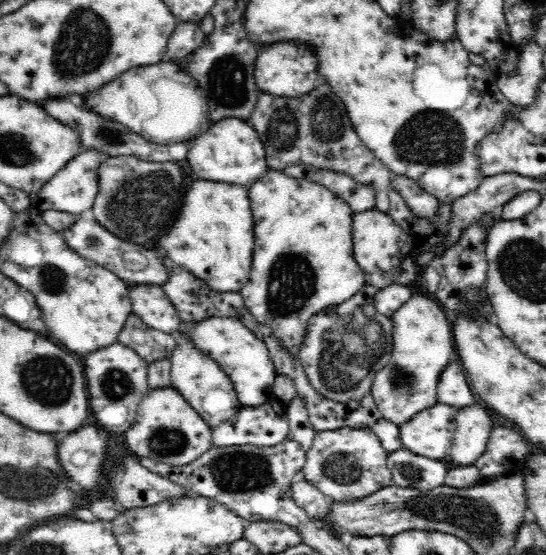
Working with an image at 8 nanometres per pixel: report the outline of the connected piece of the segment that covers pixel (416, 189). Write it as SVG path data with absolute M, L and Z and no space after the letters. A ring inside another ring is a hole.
M392 174L389 183L389 188L392 188L404 198L404 202L410 207L414 216L431 221L434 216L438 215L438 209L440 209L439 199L421 189L414 180Z

